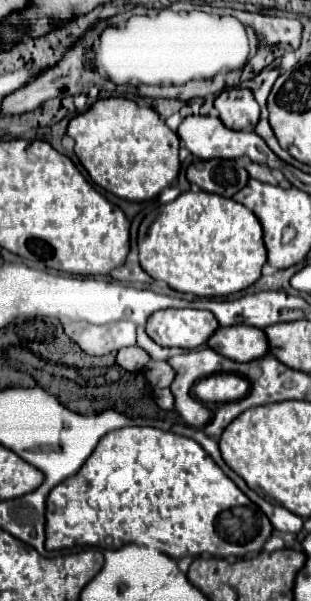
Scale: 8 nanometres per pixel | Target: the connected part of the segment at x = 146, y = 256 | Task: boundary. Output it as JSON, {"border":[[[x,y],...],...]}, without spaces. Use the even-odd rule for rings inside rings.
{"border":[[[205,191],[181,193],[175,201],[161,205],[155,221],[138,230],[139,261],[141,267],[153,277],[165,281],[169,287],[181,293],[197,297],[225,297],[247,289],[261,277],[261,267],[267,261],[267,249],[263,243],[263,229],[255,213],[241,203],[225,197],[217,197]]]}

